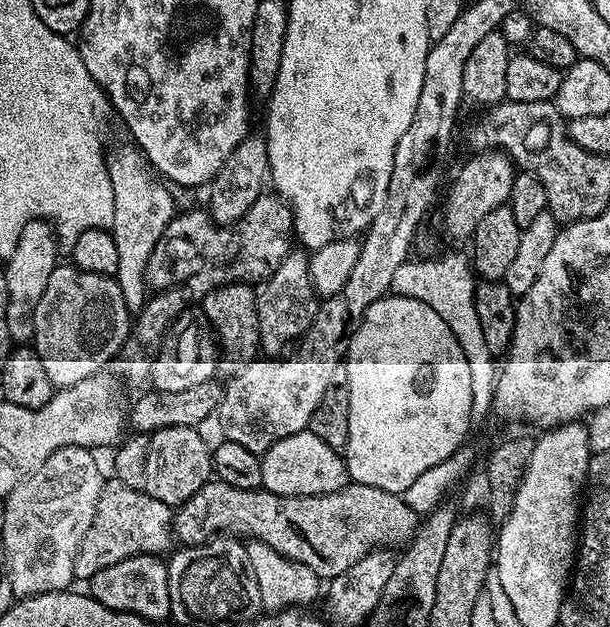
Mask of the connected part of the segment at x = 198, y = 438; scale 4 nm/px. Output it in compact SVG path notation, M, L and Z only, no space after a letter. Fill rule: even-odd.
M175 424L169 428L160 428L151 433L148 445L150 454L146 458L146 482L143 491L158 502L166 502L173 510L185 504L208 480L213 479L212 448L204 441L199 427L187 428Z

